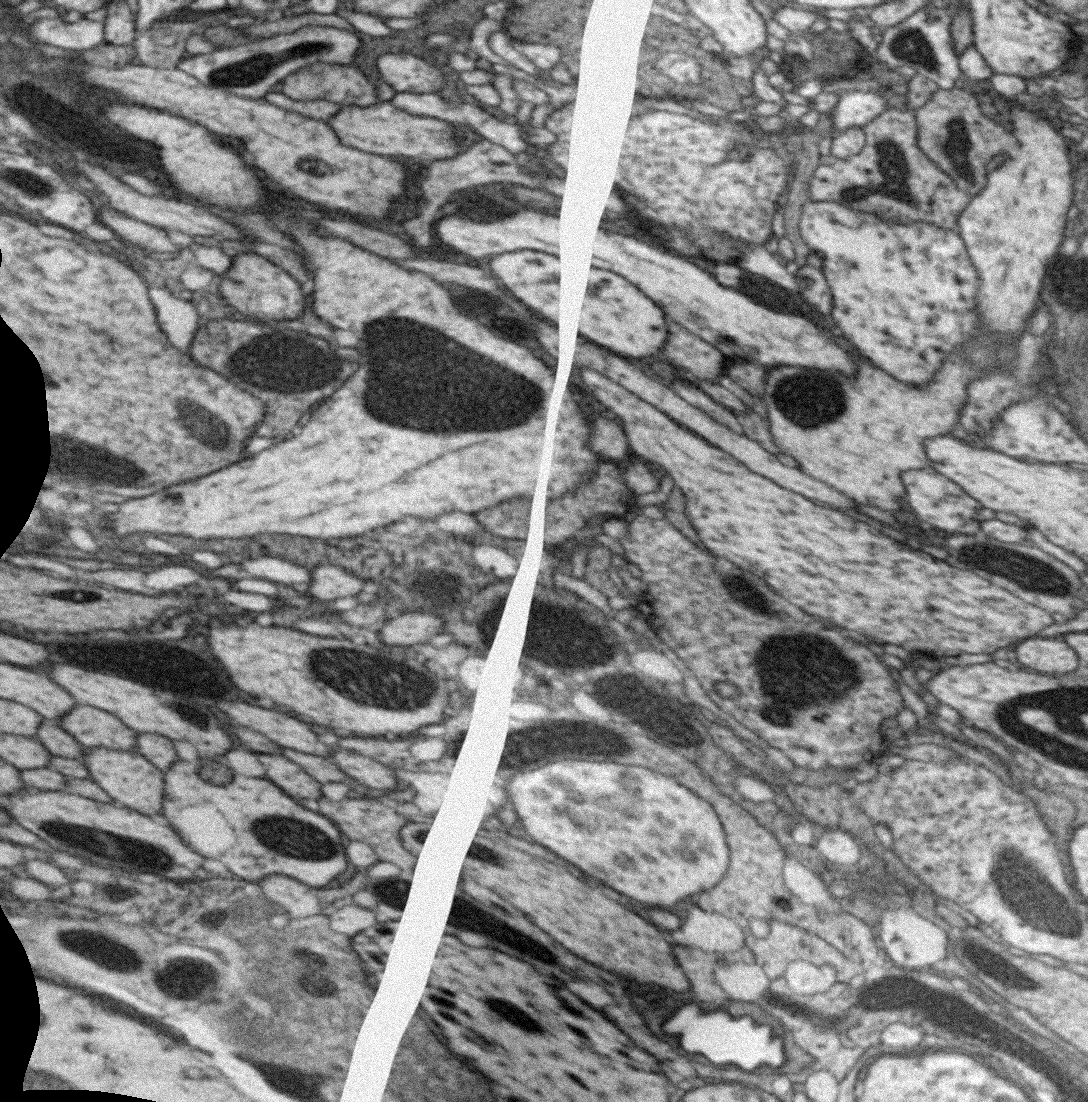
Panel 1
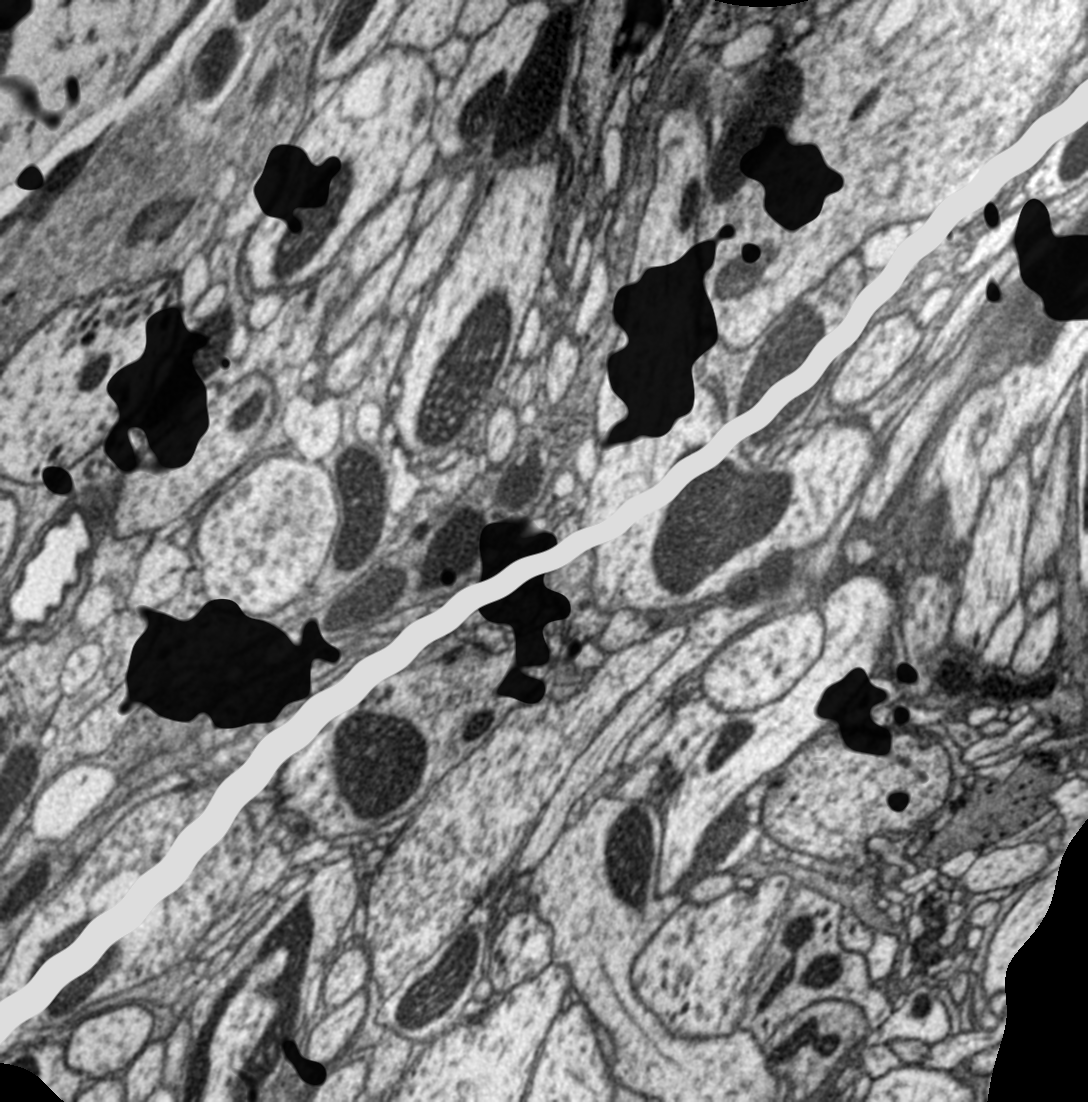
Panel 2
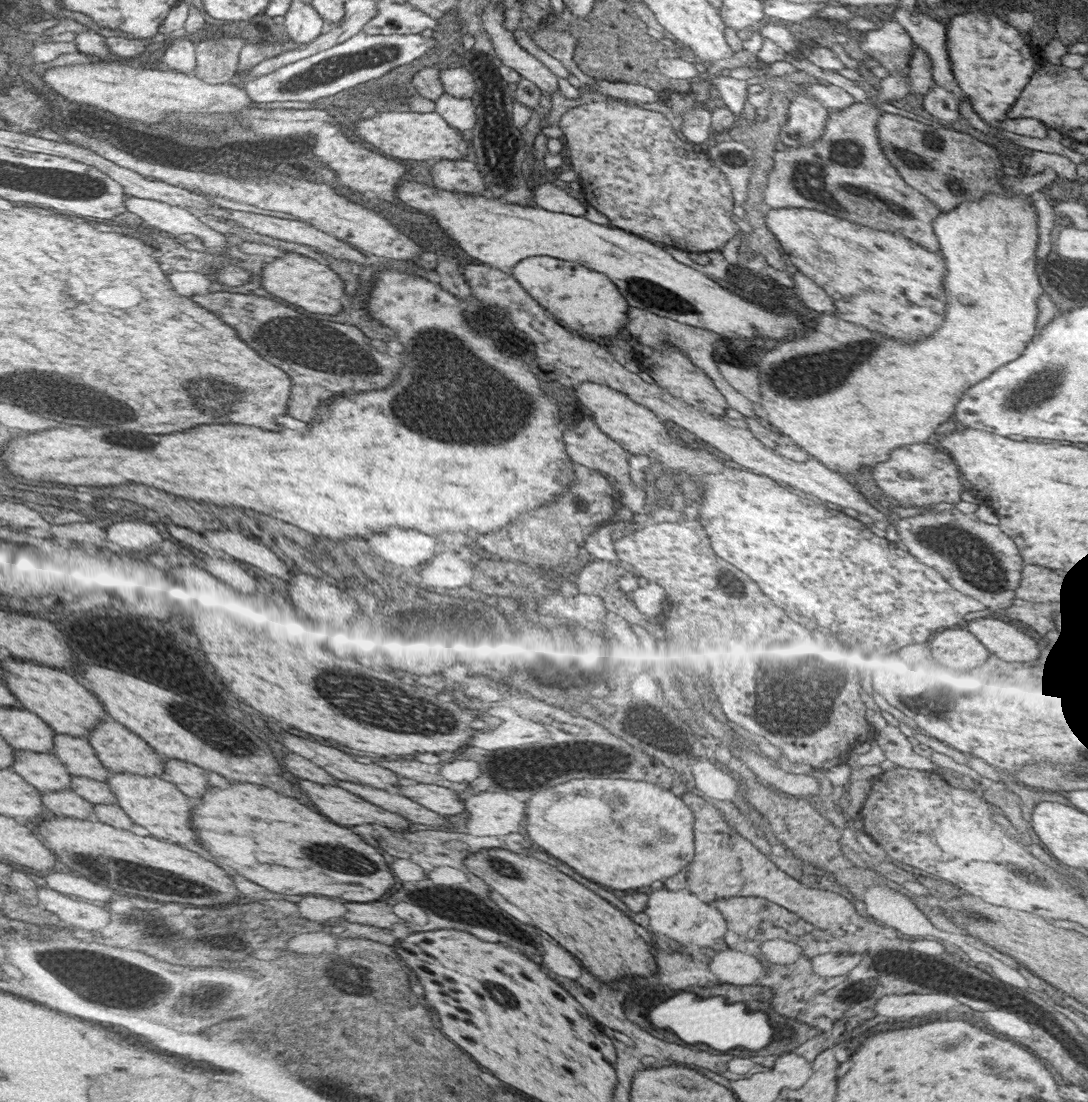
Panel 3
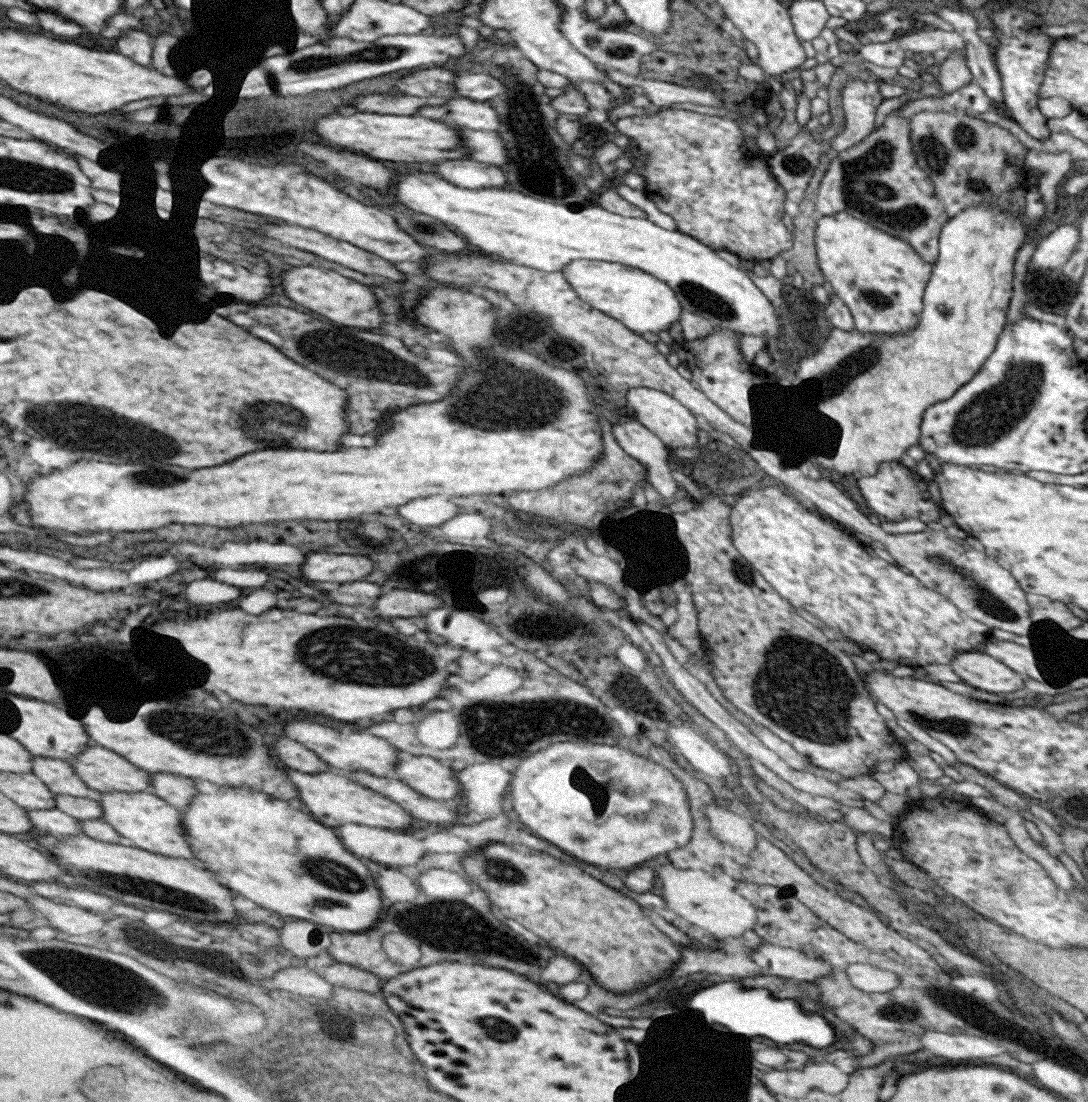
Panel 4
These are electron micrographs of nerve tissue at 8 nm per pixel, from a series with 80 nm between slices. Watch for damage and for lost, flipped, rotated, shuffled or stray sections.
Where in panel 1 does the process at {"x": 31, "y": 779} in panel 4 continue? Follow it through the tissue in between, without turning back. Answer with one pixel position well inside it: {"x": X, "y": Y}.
{"x": 26, "y": 753}

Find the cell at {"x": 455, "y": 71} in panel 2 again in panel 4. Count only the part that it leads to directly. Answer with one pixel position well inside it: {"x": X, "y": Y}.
{"x": 178, "y": 790}

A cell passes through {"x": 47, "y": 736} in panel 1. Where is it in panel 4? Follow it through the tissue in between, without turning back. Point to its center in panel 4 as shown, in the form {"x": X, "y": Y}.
{"x": 58, "y": 774}

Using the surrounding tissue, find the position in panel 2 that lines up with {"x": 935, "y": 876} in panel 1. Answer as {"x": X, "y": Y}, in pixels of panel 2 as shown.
{"x": 119, "y": 838}

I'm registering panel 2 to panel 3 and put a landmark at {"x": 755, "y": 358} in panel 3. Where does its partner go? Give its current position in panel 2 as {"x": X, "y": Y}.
{"x": 655, "y": 811}

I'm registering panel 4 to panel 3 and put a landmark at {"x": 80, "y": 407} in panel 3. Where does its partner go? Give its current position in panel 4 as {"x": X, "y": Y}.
{"x": 119, "y": 442}

